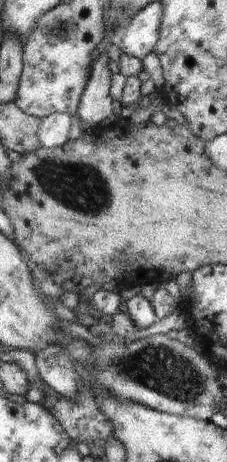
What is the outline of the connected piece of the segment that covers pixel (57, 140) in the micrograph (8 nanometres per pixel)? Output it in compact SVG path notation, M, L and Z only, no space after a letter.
M56 112L39 119L37 139L39 145L45 149L59 148L69 141L71 116Z

